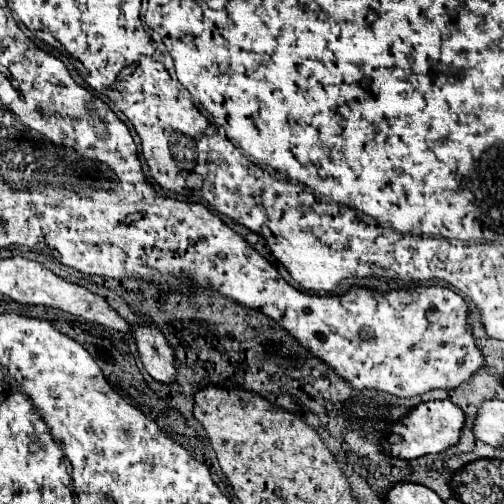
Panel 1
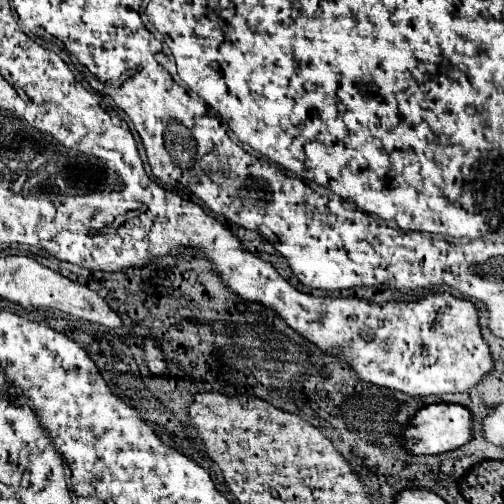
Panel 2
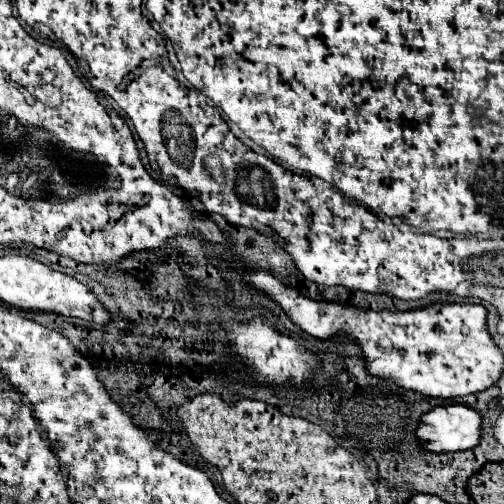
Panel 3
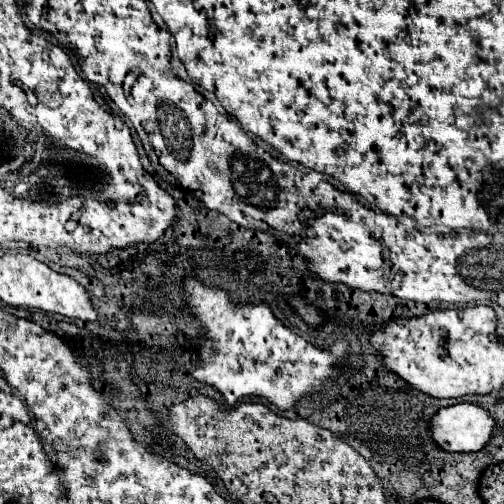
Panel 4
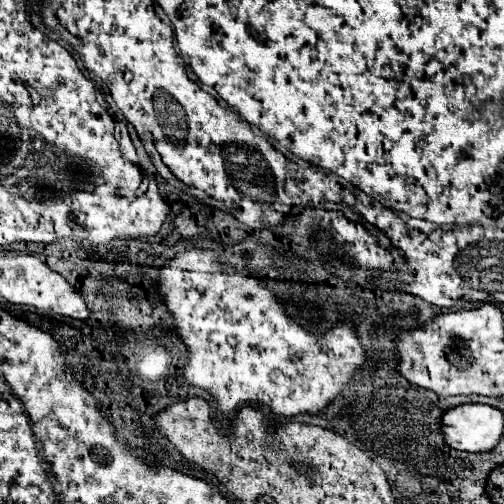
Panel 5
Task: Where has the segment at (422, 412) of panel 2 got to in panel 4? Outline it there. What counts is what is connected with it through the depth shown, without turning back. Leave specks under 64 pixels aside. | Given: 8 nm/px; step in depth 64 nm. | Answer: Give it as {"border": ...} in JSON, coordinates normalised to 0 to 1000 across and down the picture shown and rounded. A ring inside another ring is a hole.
{"border":[[[901,802],[873,810],[853,829],[857,873],[893,897],[944,897],[976,869],[984,837],[944,802]]]}

